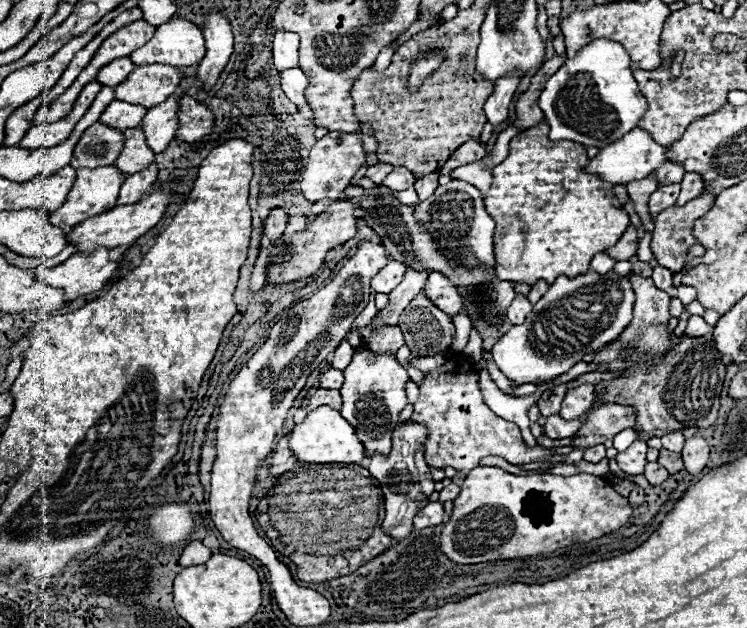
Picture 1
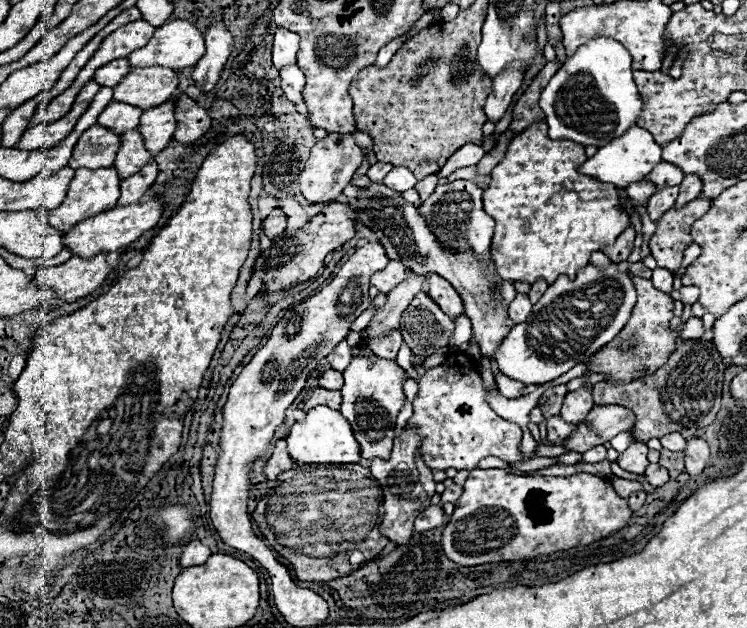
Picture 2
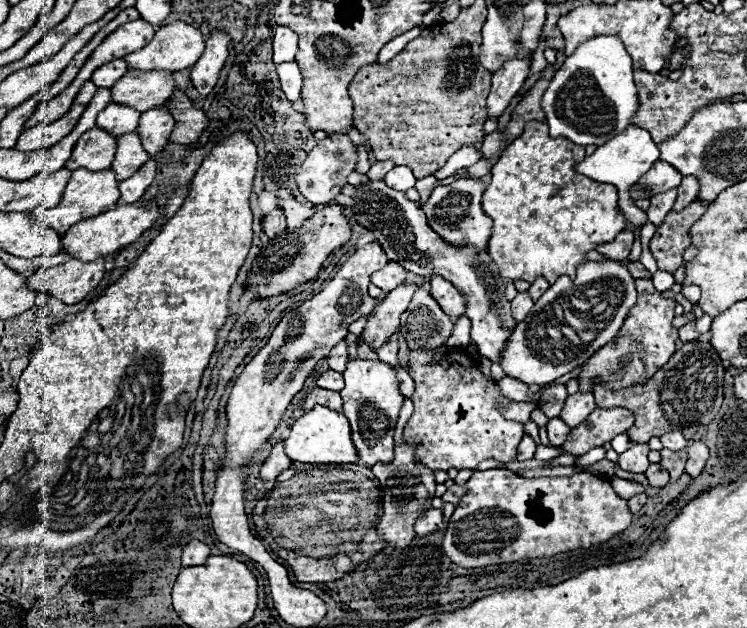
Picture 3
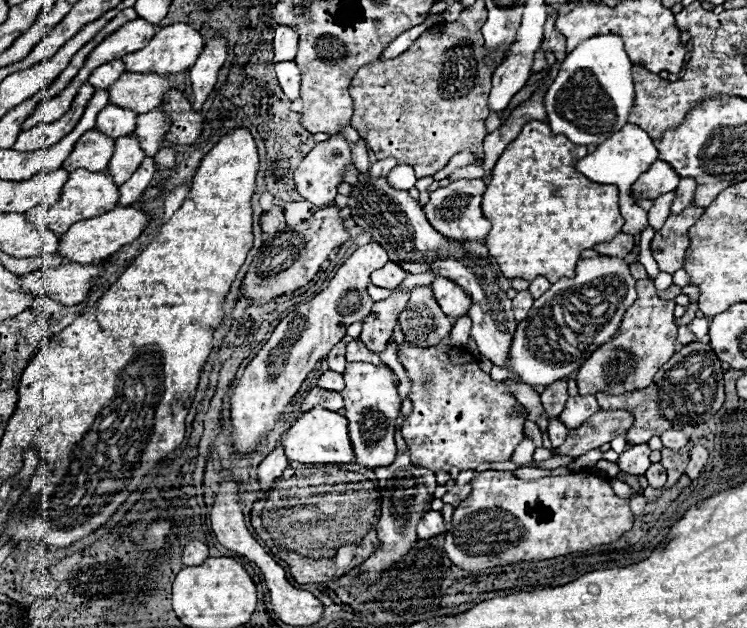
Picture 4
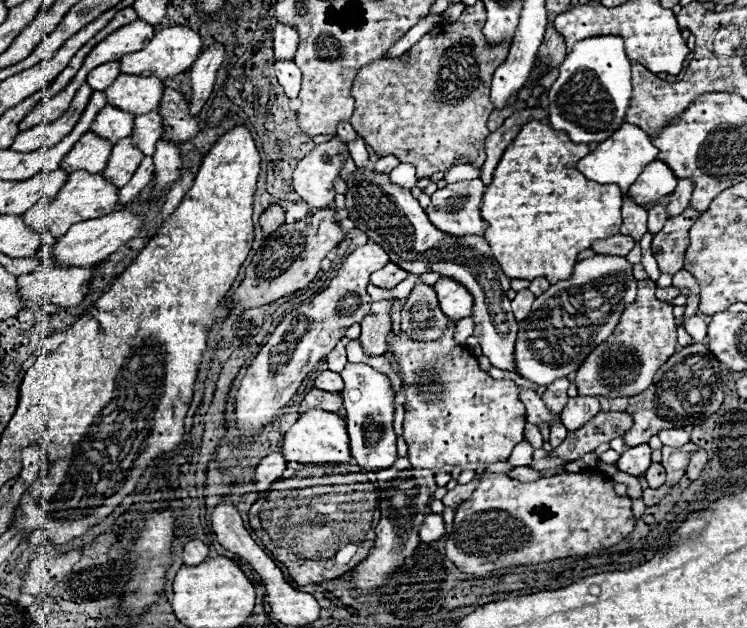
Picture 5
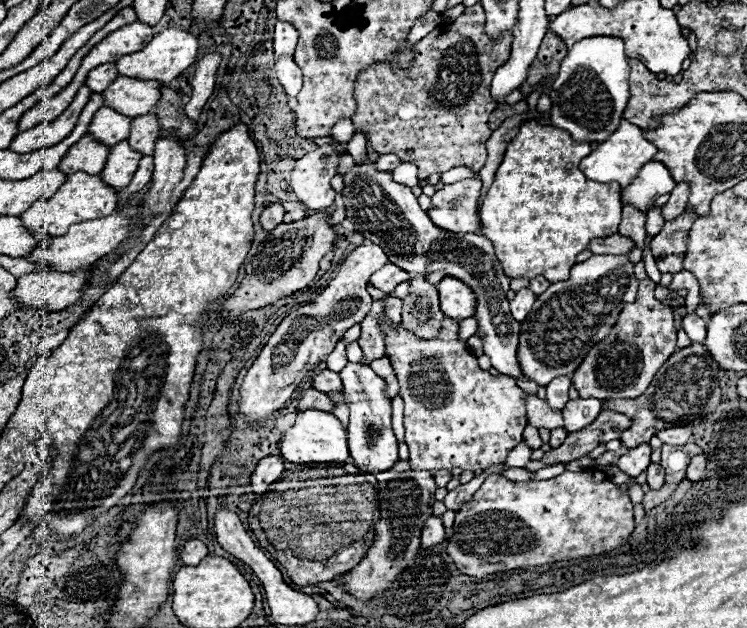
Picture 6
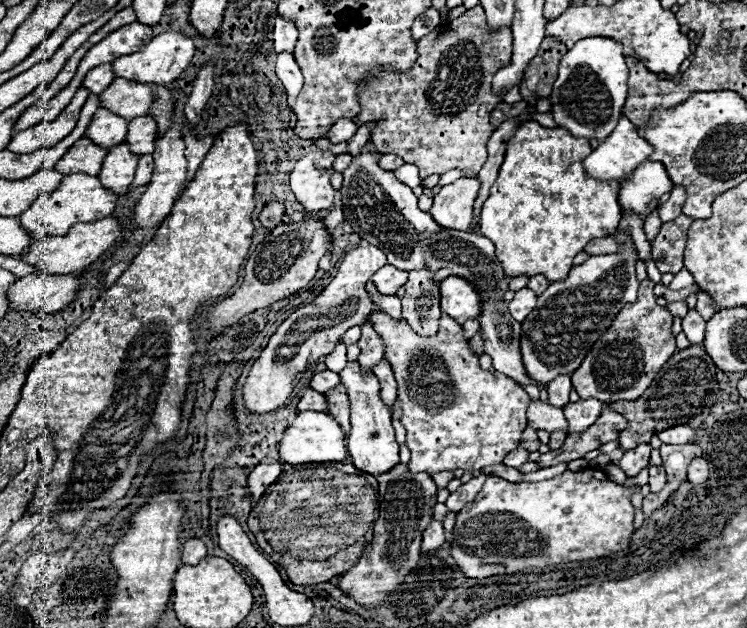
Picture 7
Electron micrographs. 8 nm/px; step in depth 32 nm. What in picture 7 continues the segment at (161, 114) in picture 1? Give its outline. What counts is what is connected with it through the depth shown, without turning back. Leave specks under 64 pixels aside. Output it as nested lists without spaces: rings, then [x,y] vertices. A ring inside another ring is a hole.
[[[138,116],[130,120],[126,142],[134,154],[152,154],[156,138],[158,138],[158,124],[152,116]]]

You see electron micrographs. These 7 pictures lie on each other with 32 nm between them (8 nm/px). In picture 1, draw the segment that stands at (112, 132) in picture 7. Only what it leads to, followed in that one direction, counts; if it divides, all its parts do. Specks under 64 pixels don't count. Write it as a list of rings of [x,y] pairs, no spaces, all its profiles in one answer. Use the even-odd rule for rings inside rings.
[[[114,100],[102,112],[100,122],[112,124],[114,128],[120,128],[120,130],[126,130],[126,128],[140,126],[146,112],[148,112],[148,108],[144,108],[140,104],[128,104],[128,102],[122,102],[122,100]]]

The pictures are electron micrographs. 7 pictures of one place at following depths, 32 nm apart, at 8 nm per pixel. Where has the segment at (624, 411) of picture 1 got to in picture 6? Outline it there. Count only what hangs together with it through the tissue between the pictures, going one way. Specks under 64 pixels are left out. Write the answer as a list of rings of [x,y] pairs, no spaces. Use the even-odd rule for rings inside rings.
[[[602,410],[592,424],[588,424],[584,430],[568,432],[568,438],[562,446],[550,450],[544,454],[544,462],[572,462],[586,454],[590,454],[596,446],[606,444],[610,440],[620,438],[620,432],[628,430],[632,420],[620,412]]]

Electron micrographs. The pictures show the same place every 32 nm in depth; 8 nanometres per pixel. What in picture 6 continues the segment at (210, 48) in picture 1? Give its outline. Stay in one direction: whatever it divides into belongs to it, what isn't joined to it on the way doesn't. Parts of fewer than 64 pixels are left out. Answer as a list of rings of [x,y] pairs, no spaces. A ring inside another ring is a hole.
[[[210,52],[204,58],[200,58],[194,66],[194,76],[192,76],[192,98],[186,104],[186,114],[192,120],[198,120],[202,106],[206,104],[206,100],[210,98],[212,90],[214,90],[214,76],[216,70],[220,66],[220,52]]]

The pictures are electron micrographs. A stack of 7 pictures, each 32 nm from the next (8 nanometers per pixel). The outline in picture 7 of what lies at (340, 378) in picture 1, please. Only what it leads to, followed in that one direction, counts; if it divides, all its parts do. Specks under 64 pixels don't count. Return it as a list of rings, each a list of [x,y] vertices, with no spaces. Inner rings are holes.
[[[324,370],[320,374],[316,374],[310,382],[310,388],[316,388],[316,392],[328,392],[332,388],[336,388],[340,384],[340,376],[336,372]]]

